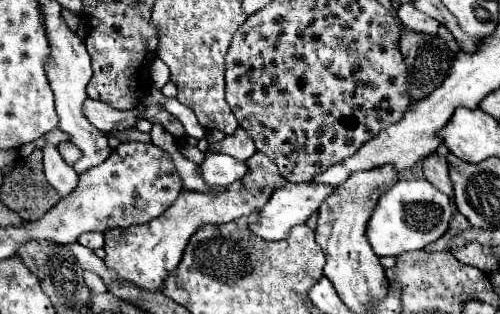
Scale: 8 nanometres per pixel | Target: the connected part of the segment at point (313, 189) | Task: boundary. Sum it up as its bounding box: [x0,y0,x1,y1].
[252,182,334,242]

